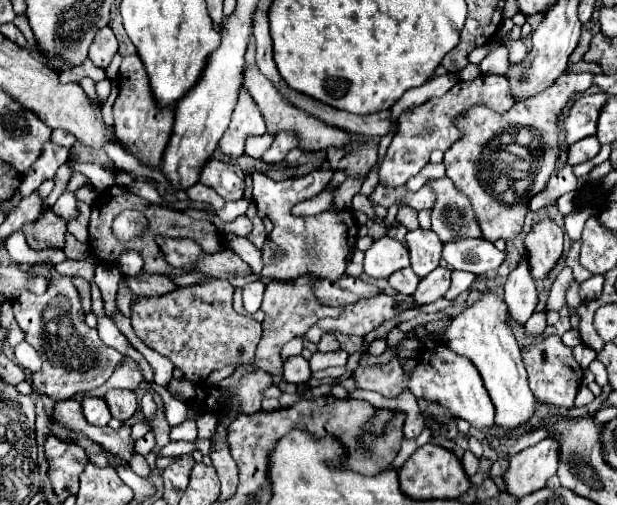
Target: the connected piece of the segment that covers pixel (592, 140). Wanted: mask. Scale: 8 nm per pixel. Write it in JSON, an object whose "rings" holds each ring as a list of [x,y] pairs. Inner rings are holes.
{"rings":[[[595,136],[583,138],[579,142],[575,142],[573,146],[569,146],[569,164],[581,164],[587,162],[591,158],[595,158],[601,150],[601,144]]]}

